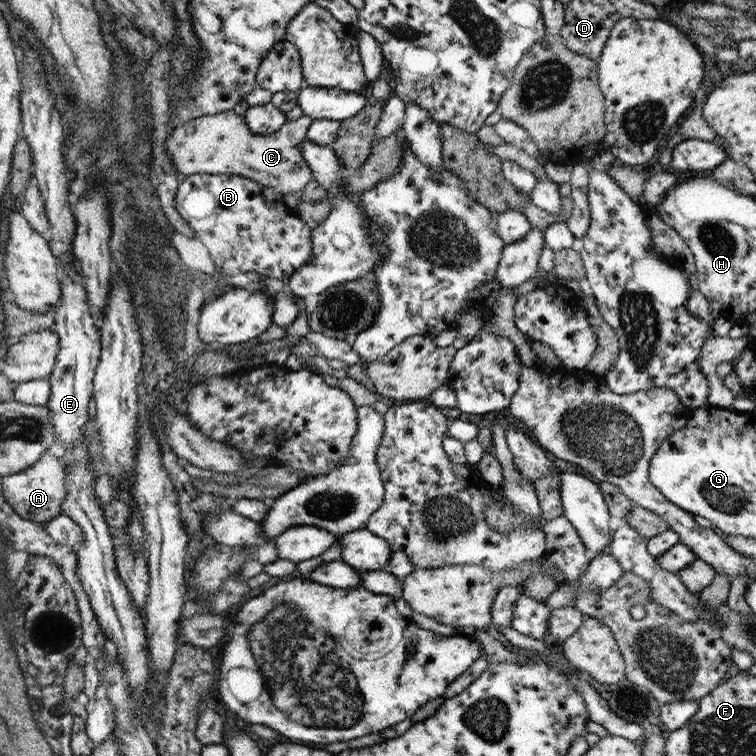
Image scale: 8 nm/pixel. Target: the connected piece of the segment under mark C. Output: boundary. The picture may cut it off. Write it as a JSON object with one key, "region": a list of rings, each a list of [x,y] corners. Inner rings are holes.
{"region":[[[223,111],[203,115],[179,123],[165,138],[169,161],[181,176],[191,174],[231,174],[249,178],[261,186],[269,186],[283,195],[299,192],[312,179],[311,170],[301,156],[299,144],[306,140],[306,130],[312,119],[301,115],[286,121],[269,135],[253,134],[247,129],[243,115]]]}

